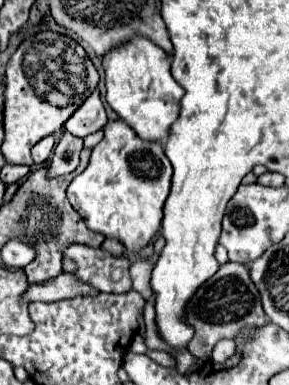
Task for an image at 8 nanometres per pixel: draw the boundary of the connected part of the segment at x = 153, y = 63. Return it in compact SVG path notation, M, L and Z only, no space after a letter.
M134 37L122 47L112 49L102 57L106 69L106 101L126 121L142 141L164 145L170 137L170 127L180 115L180 99L184 89L170 75L168 55L144 37Z

